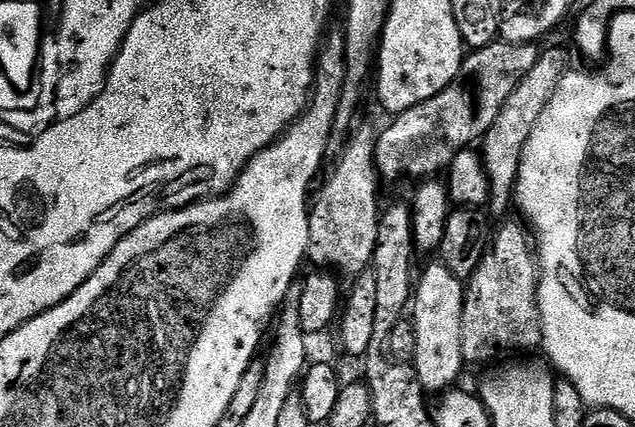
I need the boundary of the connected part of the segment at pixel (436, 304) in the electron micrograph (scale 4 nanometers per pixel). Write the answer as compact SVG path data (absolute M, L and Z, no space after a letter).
M435 262L423 272L421 269L412 293L412 323L416 330L416 358L412 363L427 393L441 394L455 387L462 376L462 368L467 367L464 358L465 301L464 282L456 278L448 266Z

